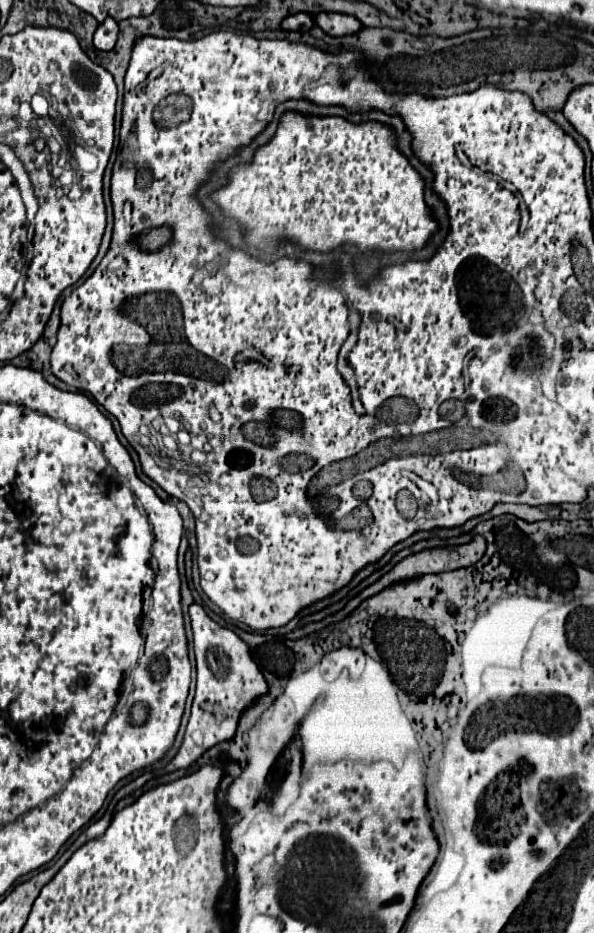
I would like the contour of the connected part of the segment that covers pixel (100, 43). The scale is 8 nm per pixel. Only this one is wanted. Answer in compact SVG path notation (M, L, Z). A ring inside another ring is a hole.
M107 18L105 22L99 24L99 28L95 30L95 36L93 36L93 44L97 50L111 50L117 42L117 34L119 34L119 26L117 22L113 22L113 18Z

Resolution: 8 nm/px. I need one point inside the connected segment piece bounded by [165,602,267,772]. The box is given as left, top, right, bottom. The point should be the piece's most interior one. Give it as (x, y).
(227, 680)

